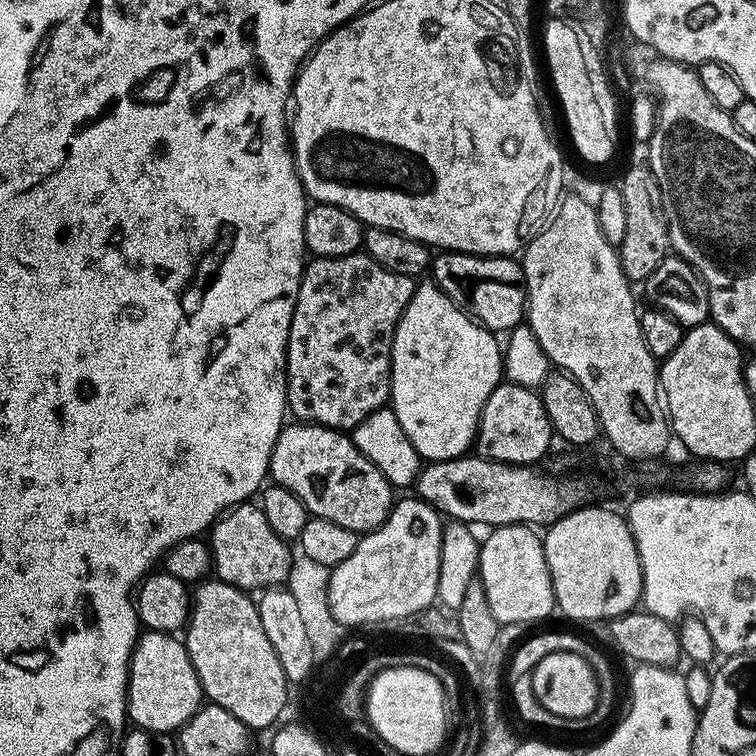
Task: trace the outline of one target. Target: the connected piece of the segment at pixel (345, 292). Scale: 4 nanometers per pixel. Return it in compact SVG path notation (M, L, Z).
M366 254L347 256L337 260L316 258L305 267L288 343L288 412L296 415L293 417L299 423L321 424L322 427L332 428L335 432L352 434L358 426L362 426L362 422L366 422L366 418L370 418L375 412L383 412L389 407L392 398L392 343L396 337L398 322L404 317L406 306L410 306L417 287L417 281L413 277L394 274L386 270L386 266L378 266L378 262L374 262L374 258Z

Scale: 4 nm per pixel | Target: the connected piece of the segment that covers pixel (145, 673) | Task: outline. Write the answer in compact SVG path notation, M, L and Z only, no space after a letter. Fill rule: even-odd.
M145 631L132 651L132 666L128 674L128 715L137 729L151 734L179 733L201 711L206 700L187 647L176 640L179 639L175 635L166 632Z

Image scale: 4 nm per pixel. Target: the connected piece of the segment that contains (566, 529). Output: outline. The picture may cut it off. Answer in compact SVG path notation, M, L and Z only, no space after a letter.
M585 506L551 525L543 537L546 562L550 566L552 585L556 591L559 611L565 612L572 620L614 621L628 613L637 611L644 598L644 575L634 534L627 519L608 508Z

